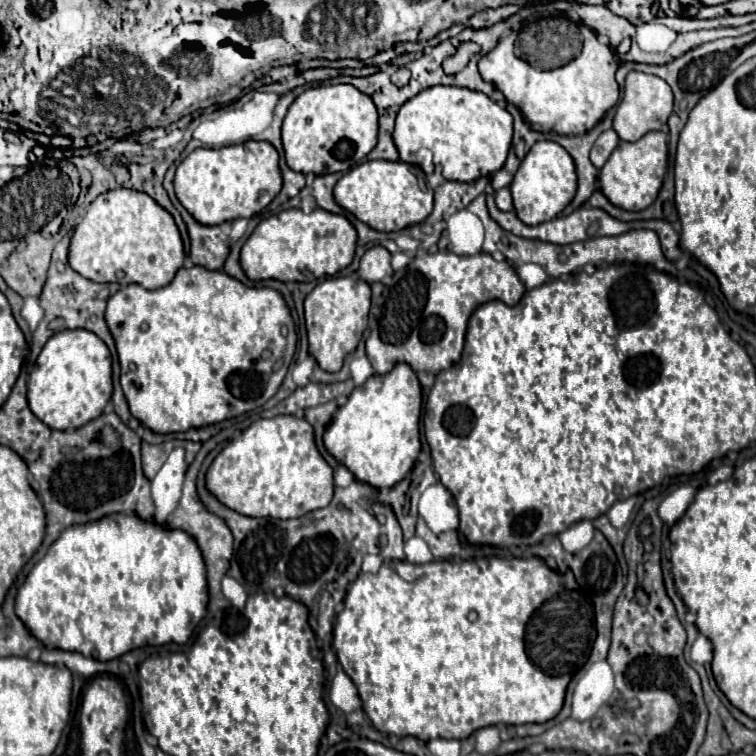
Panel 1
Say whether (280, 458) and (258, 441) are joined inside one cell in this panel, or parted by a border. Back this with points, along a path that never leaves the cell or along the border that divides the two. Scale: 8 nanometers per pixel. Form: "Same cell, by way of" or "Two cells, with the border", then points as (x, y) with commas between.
Same cell, by way of (271, 449)

